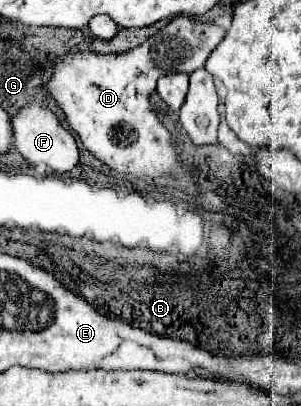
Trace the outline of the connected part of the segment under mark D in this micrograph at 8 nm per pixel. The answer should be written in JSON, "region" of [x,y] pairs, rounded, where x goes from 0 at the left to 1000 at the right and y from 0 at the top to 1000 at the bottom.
{"region":[[[591,39],[478,108],[425,128],[319,133],[266,123],[193,138],[153,217],[186,261],[213,276],[226,310],[266,335],[279,365],[365,419],[492,438],[618,438],[618,414],[578,374],[571,330],[505,271],[498,232],[518,222],[532,187],[578,177],[631,182],[671,167],[744,84],[751,74],[718,59],[671,59]]]}

